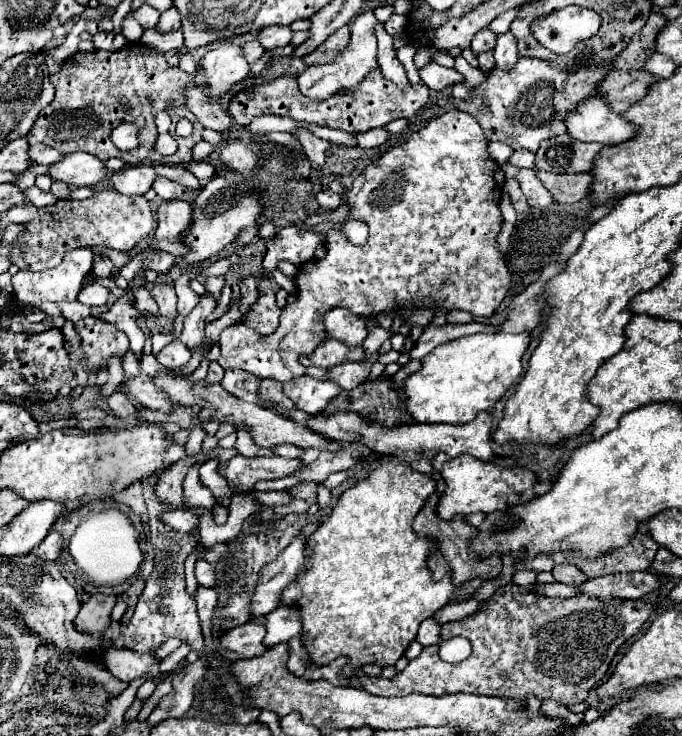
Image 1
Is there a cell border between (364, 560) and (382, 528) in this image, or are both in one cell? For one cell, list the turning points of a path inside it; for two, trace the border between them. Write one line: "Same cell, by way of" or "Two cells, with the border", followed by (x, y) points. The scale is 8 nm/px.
Same cell, by way of (387, 544)

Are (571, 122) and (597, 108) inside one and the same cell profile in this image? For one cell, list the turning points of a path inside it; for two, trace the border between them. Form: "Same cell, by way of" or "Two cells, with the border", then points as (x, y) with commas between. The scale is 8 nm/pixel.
Same cell, by way of (578, 122)

